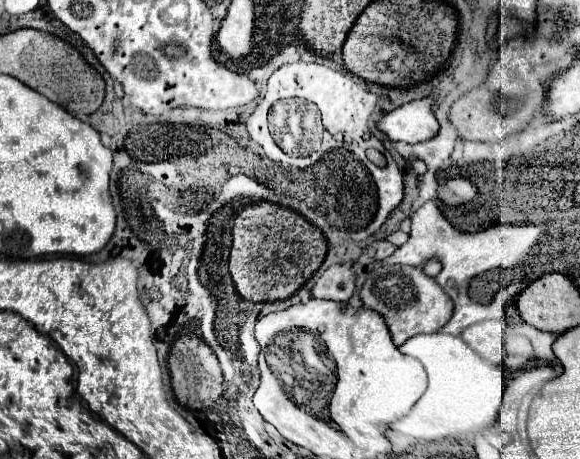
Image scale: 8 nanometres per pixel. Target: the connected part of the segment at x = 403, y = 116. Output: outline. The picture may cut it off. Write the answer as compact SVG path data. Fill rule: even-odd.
M432 97L418 99L412 103L406 103L390 113L386 113L378 127L392 139L392 141L404 141L404 143L420 143L428 141L438 133L438 123L432 113Z

